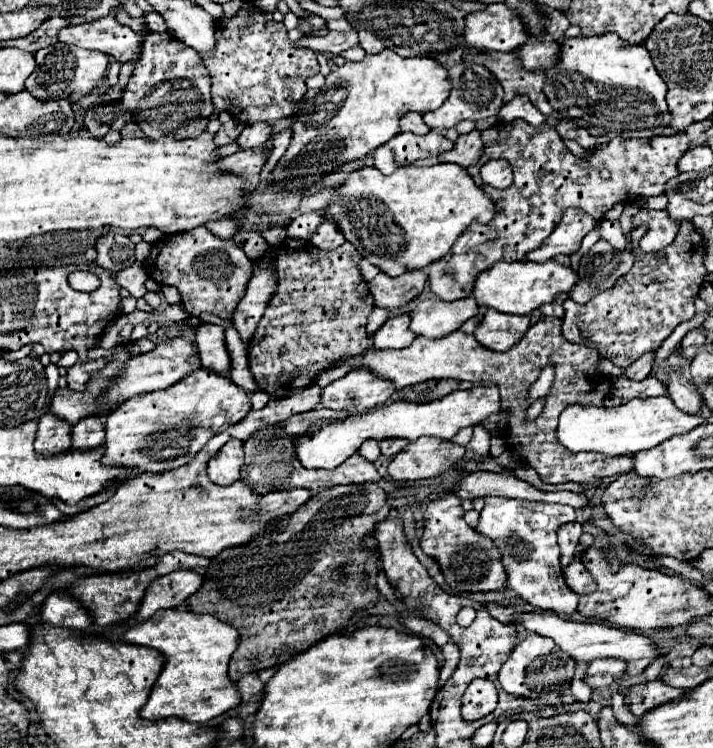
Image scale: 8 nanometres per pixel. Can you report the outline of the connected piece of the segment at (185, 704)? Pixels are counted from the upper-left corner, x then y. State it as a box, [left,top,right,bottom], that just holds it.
[124,609,240,723]

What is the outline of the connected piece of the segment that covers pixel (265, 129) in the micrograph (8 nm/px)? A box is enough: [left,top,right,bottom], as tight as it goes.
[238,121,272,149]

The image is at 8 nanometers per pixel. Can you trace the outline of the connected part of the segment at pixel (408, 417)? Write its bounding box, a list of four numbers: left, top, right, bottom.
[294,383,500,469]

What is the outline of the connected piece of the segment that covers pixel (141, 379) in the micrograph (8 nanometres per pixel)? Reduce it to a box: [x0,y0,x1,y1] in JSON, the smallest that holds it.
[100,339,202,405]

